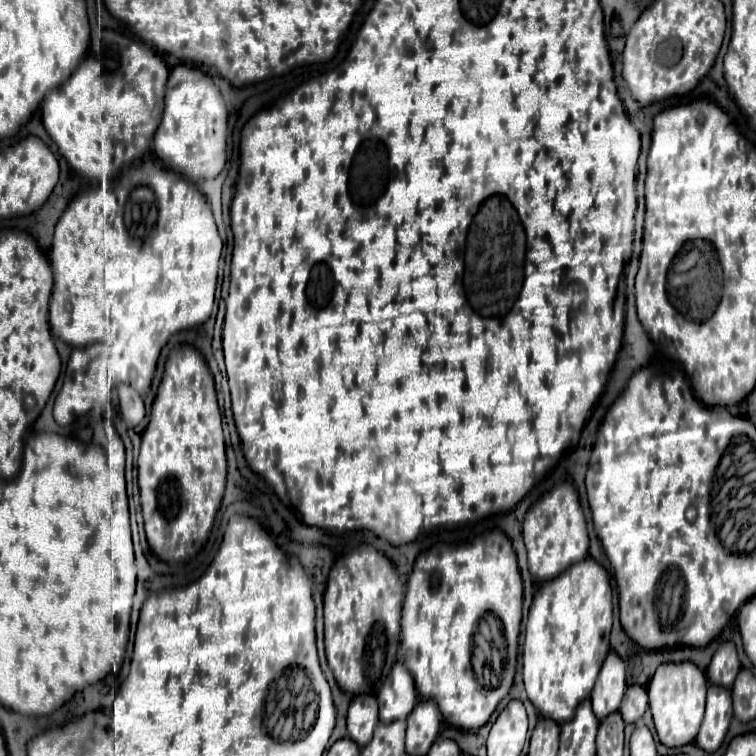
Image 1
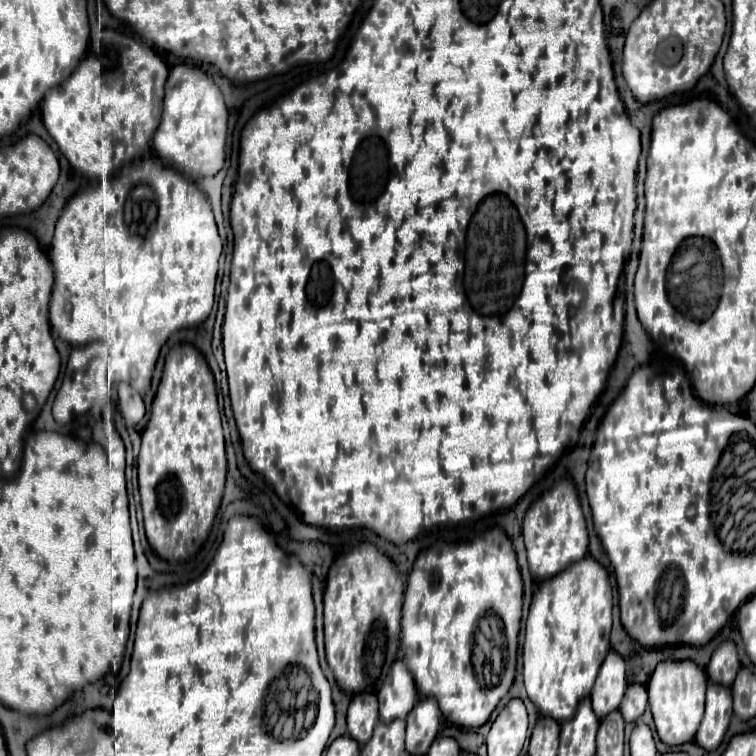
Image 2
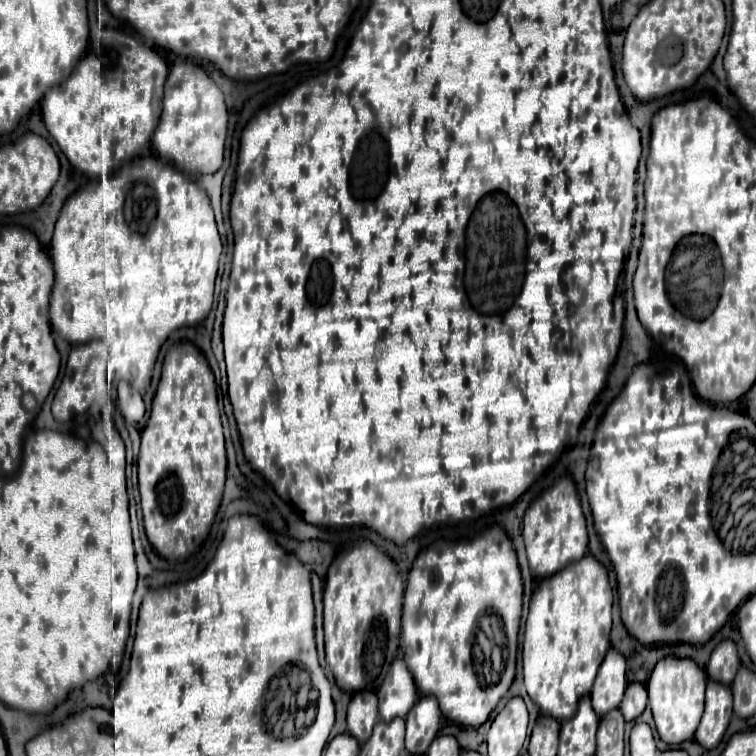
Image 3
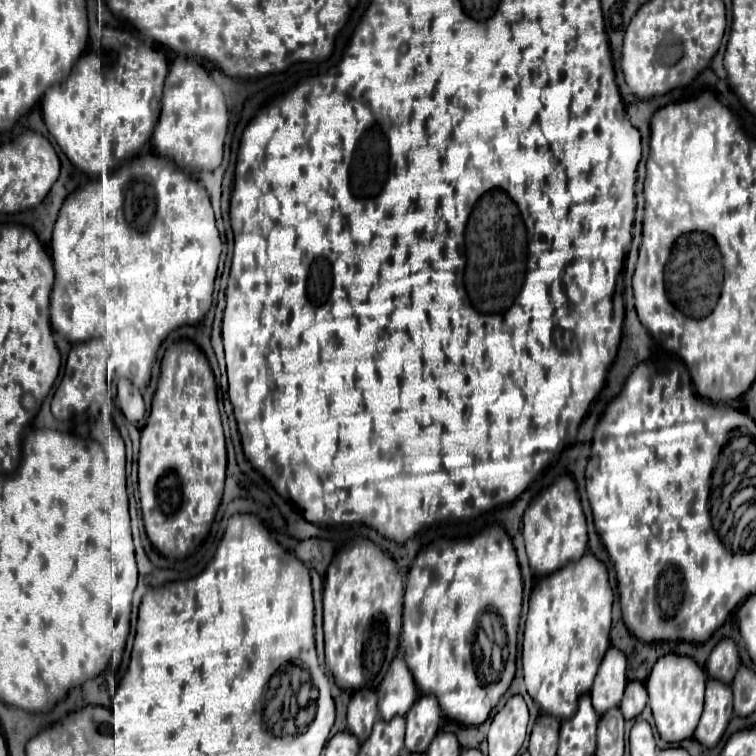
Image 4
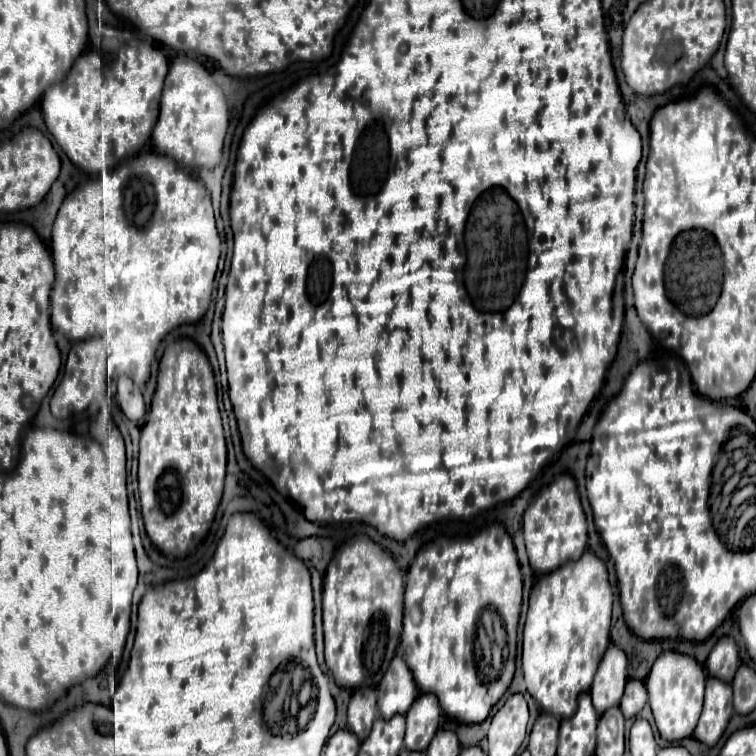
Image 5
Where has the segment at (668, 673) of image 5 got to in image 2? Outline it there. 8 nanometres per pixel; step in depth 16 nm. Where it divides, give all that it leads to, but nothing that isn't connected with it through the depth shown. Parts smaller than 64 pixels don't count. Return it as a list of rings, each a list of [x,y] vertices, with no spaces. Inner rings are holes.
[[[662,660],[656,670],[652,672],[650,680],[646,682],[646,690],[648,690],[648,704],[650,704],[650,710],[652,710],[652,716],[654,716],[654,724],[656,724],[656,732],[660,736],[660,740],[668,746],[678,746],[678,744],[684,744],[684,742],[690,742],[694,740],[694,734],[700,726],[700,720],[702,720],[702,714],[704,714],[704,694],[706,694],[706,684],[708,684],[708,678],[706,678],[706,672],[702,668],[698,668],[692,660]]]

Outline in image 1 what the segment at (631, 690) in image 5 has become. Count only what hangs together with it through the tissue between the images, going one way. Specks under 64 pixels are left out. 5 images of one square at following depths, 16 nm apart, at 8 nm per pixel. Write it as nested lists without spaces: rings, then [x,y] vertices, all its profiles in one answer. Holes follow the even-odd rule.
[[[632,684],[628,686],[622,706],[620,706],[620,714],[624,716],[624,722],[638,722],[642,718],[642,714],[648,708],[648,694],[646,688],[640,684]]]

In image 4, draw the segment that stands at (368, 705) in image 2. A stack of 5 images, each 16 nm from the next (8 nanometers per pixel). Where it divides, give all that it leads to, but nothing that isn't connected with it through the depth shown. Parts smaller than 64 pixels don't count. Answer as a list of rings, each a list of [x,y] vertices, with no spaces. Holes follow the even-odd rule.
[[[360,688],[352,694],[352,700],[348,704],[348,730],[364,742],[370,732],[372,724],[378,718],[378,708],[376,708],[376,692],[370,688]]]

